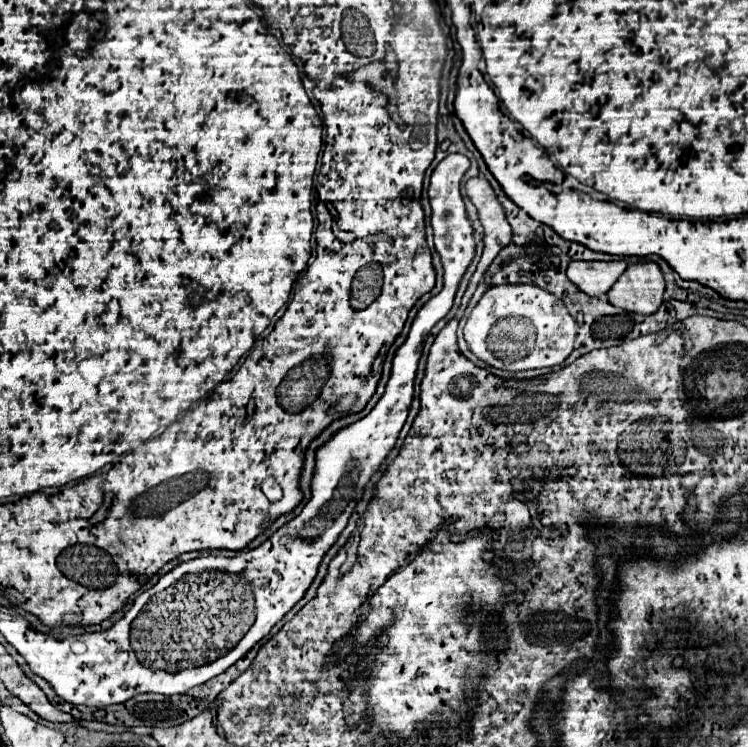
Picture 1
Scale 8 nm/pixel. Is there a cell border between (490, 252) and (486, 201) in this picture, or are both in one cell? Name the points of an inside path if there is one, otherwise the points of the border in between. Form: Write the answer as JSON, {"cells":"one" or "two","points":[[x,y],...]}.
{"cells":"one","points":[[496,227]]}

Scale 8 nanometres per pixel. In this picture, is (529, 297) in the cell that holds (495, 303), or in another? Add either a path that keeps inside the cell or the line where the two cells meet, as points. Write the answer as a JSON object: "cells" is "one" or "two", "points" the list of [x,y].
{"cells":"one","points":[[524,289]]}

